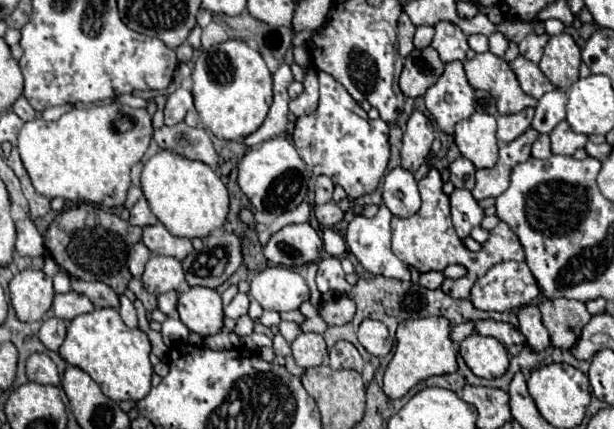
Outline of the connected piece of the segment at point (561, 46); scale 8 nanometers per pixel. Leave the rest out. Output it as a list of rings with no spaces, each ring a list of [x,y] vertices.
[[[560,33],[546,43],[544,57],[538,67],[558,89],[568,89],[578,81],[580,47],[568,33]]]

